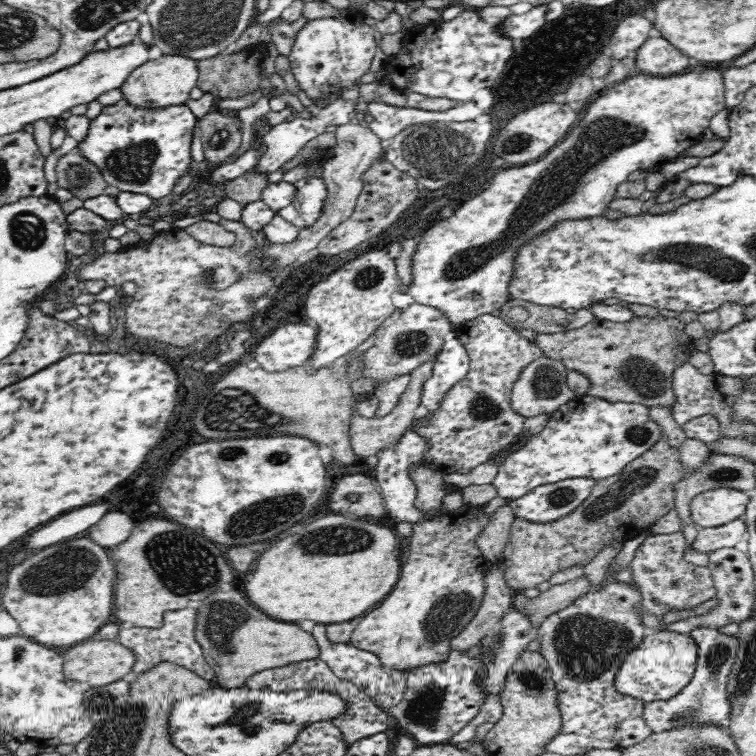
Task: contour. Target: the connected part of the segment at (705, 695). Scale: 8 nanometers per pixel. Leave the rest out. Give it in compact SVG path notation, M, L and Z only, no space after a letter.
M700 626L690 630L689 635L698 645L697 664L694 677L680 694L669 700L656 700L644 708L646 725L653 732L666 732L672 728L700 727L715 725L728 728L731 724L731 701L728 698L727 685L731 668L737 657L739 640L735 635L721 633L718 629Z

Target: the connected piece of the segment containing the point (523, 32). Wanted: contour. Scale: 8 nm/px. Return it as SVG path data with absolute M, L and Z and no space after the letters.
M547 4L532 7L532 10L526 14L511 14L500 23L498 33L514 38L528 38L546 24L546 14L548 14Z

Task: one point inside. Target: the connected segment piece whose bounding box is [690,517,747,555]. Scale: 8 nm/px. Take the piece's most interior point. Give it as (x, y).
(710, 539)

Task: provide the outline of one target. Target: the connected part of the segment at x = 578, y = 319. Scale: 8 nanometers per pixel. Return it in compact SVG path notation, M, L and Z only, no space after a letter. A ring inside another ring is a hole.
M510 299L500 308L499 317L503 319L511 328L517 330L534 330L538 334L555 334L566 330L577 330L588 322L595 319L594 313L587 308L580 308L573 314L569 314L563 308L554 306L540 306L525 300ZM522 306L528 310L526 320L510 322L510 308Z

